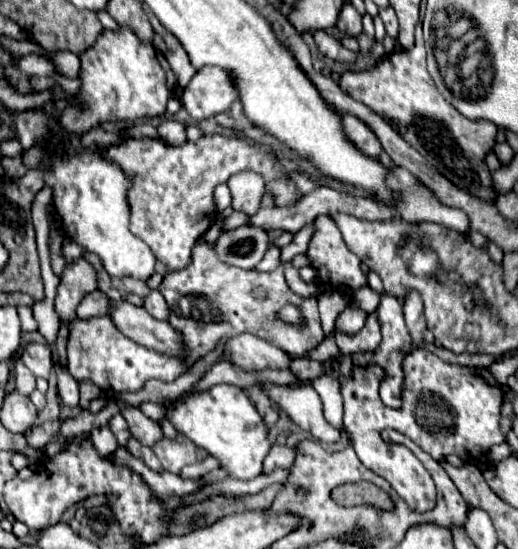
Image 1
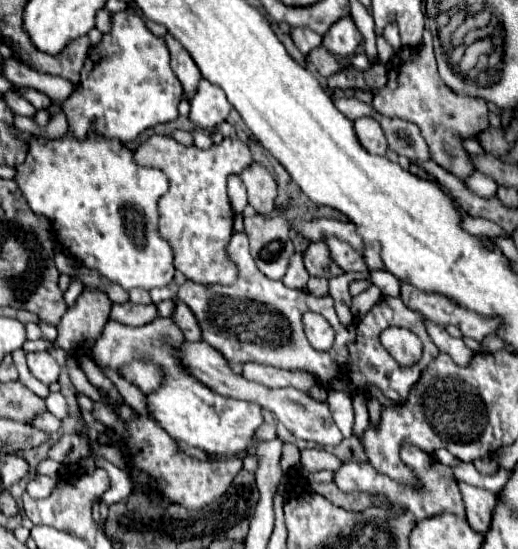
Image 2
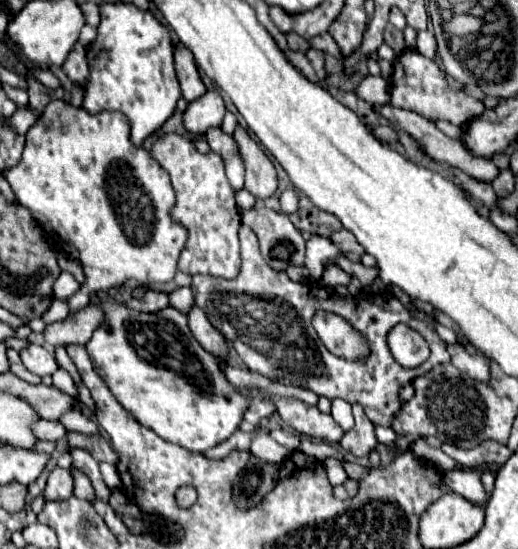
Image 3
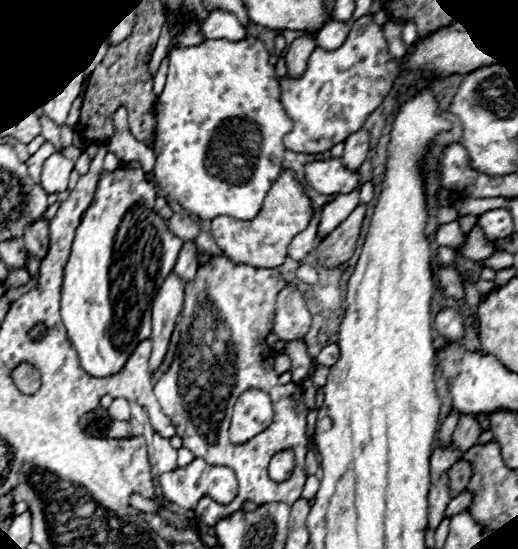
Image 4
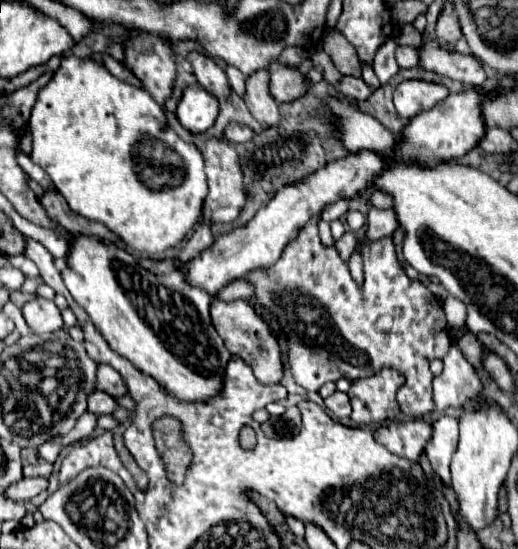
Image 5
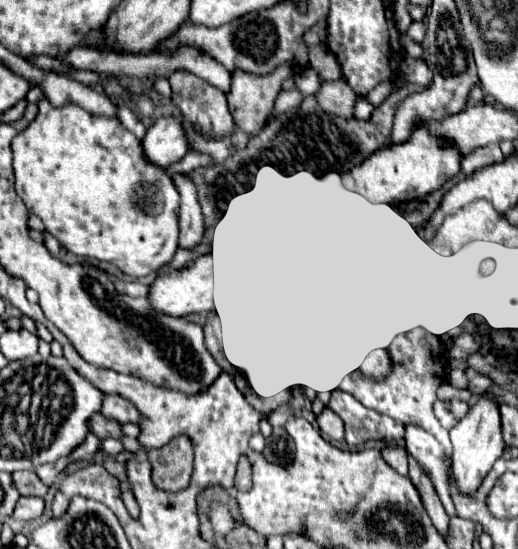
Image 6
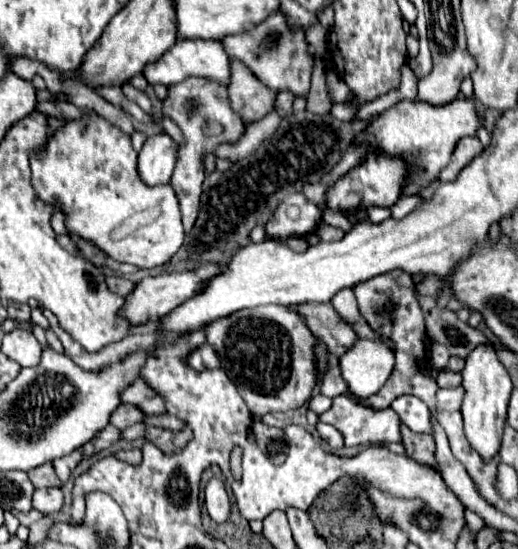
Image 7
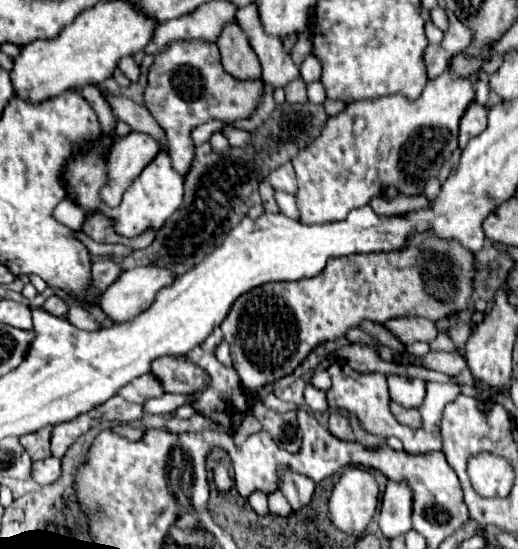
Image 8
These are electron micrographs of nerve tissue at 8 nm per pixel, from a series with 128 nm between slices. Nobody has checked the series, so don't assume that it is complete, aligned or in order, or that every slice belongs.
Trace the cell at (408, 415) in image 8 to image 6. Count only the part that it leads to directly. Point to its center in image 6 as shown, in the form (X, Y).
(435, 511)

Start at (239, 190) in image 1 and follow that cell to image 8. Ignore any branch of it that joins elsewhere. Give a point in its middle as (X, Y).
(238, 58)

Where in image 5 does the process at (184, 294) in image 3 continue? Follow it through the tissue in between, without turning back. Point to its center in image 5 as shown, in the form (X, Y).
(242, 286)

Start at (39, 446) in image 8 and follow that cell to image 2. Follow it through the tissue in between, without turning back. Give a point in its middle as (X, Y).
(8, 504)

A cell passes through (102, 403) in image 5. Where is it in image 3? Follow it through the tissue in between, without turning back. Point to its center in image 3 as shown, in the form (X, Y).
(47, 430)

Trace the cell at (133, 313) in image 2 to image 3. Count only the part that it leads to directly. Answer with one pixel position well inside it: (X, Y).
(154, 300)

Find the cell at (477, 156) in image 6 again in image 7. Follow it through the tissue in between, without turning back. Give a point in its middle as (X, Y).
(469, 148)

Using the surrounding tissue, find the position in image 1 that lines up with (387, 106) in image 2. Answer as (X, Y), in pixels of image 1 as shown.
(385, 97)

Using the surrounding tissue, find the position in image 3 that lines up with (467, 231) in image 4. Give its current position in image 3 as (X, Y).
(338, 64)

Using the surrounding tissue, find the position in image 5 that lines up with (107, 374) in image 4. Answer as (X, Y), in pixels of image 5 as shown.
(236, 404)

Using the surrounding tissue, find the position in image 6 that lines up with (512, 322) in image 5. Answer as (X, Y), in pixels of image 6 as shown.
(515, 363)

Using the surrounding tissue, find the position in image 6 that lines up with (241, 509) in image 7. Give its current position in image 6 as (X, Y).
(250, 515)

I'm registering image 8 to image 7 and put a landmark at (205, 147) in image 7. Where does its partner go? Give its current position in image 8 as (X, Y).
(201, 118)

